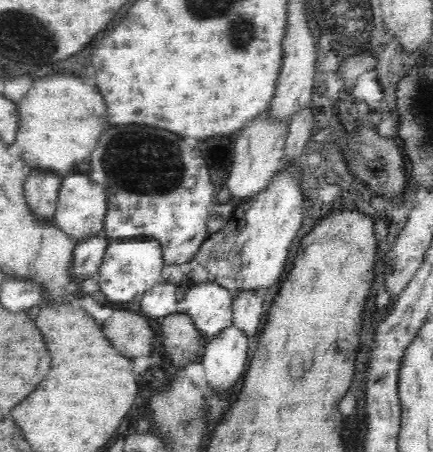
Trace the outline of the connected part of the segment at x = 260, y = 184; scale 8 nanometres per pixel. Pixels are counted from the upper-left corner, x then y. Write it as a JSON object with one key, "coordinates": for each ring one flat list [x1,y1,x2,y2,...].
{"coordinates":[[264,114,241,130,241,135,236,136,236,153,234,153,230,176,225,184,225,189,230,194,233,209,244,207,248,199,272,187,273,181,281,168,282,150,288,125,269,125]]}

